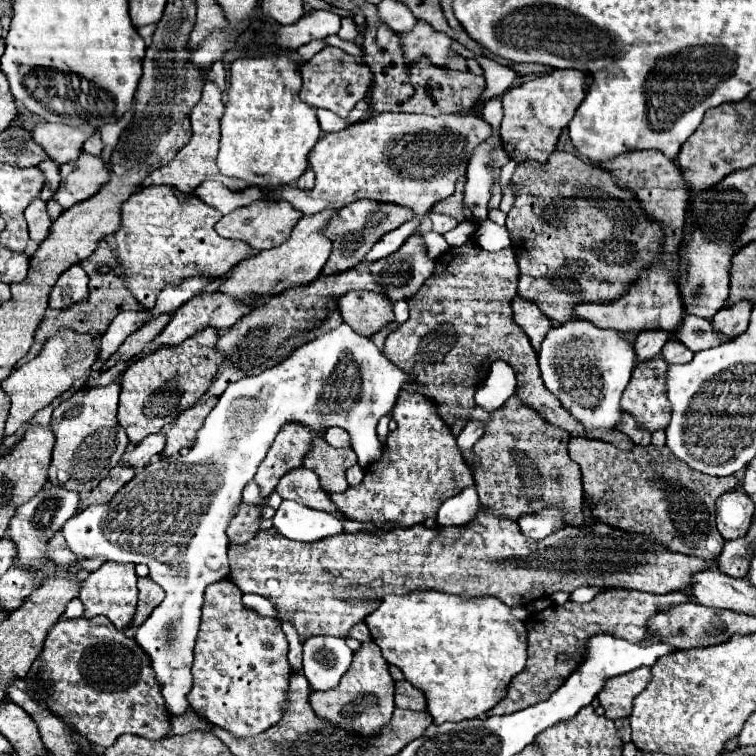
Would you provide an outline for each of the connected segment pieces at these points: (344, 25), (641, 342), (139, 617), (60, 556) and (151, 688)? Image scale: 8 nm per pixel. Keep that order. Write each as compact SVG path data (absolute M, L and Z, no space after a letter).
M345 16L345 18L341 20L341 30L337 32L337 36L343 38L343 40L353 40L357 34L359 34L359 32L357 32L357 26L355 26L353 18Z
M639 334L635 340L637 362L647 362L659 356L667 340L669 340L669 334Z
M139 578L137 588L139 588L139 602L137 602L137 612L135 612L131 626L143 624L149 618L151 610L157 604L161 604L161 600L165 598L165 592L151 578Z
M57 532L49 542L47 542L47 558L55 562L57 566L67 566L77 562L77 556L65 546L65 538L61 532Z
M95 616L91 620L59 618L45 638L45 646L39 656L39 670L41 686L47 688L47 682L51 682L51 698L47 700L47 694L41 692L41 698L47 702L49 710L53 710L55 698L57 714L77 728L97 750L109 748L113 740L123 734L135 734L149 740L161 740L169 734L169 714L165 714L165 700L157 690L149 658L145 658L145 652L129 634L117 630L105 616Z

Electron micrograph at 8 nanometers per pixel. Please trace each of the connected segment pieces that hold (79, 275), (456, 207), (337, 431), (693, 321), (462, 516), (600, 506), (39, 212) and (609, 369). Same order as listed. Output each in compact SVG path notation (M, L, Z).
M73 264L69 270L65 270L55 286L51 288L49 306L55 310L65 310L77 302L81 302L87 294L87 282L89 276L79 264Z
M459 178L459 180L457 180L455 194L449 196L449 198L445 198L445 200L441 200L441 202L437 202L437 204L433 206L433 212L441 212L441 214L447 214L447 216L457 218L459 222L465 222L467 218L465 218L465 214L463 214L463 210L465 210L463 186L465 186L465 178Z
M337 426L329 428L329 430L327 430L327 434L325 434L323 438L325 438L329 444L337 446L337 448L347 448L347 446L349 446L349 436L345 434L345 430L343 430L343 428L337 428Z
M689 314L683 318L681 330L677 330L675 336L691 352L701 352L701 350L707 350L707 348L713 348L713 346L719 346L723 342L733 340L733 338L725 338L725 334L717 332L709 320L689 316Z
M469 486L463 492L459 492L457 496L443 502L443 506L437 512L437 524L439 526L463 526L463 524L467 524L473 516L471 500L479 500L475 486Z
M571 438L569 440L569 456L581 466L583 470L583 490L589 496L591 512L609 526L627 530L627 532L641 532L673 552L713 560L721 554L725 540L715 528L715 500L733 490L737 486L737 478L713 478L691 470L685 466L683 460L675 458L669 446L633 446L631 450L619 450L609 442L603 440L589 440L589 438Z
M35 198L27 210L25 210L25 220L29 224L29 236L35 242L43 242L49 234L49 226L51 226L51 218L45 210L45 202L41 198Z
M575 320L563 326L553 326L545 336L545 342L537 358L541 378L547 390L551 390L551 393L557 396L563 408L569 410L571 416L585 426L585 430L619 430L619 424L625 416L619 402L631 378L631 342L623 334L597 328L587 320Z

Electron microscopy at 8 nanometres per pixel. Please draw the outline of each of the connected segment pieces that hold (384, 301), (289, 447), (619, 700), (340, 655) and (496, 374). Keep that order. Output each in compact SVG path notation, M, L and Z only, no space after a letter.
M347 292L337 300L343 322L357 334L371 336L393 320L393 302L377 292Z
M287 422L281 426L275 442L271 444L265 460L259 464L255 474L255 482L261 488L263 498L273 492L285 472L301 466L301 460L309 452L313 438L315 434L299 422Z
M641 666L629 674L611 678L605 684L605 690L601 690L601 694L597 696L605 716L611 720L619 720L619 718L627 718L631 714L631 706L637 694L641 694L647 684L651 682L651 668Z
M313 636L303 642L303 674L311 690L331 690L353 662L353 652L343 638Z
M495 360L487 372L487 378L475 392L475 402L485 410L495 410L501 406L503 400L507 400L515 392L515 388L517 388L515 370L507 362Z

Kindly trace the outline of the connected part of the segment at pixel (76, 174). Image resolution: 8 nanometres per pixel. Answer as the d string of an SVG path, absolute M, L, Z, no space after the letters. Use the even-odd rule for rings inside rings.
M81 154L77 160L61 166L61 184L55 192L55 200L67 210L87 198L91 198L101 182L107 182L111 172L107 164L99 156Z

